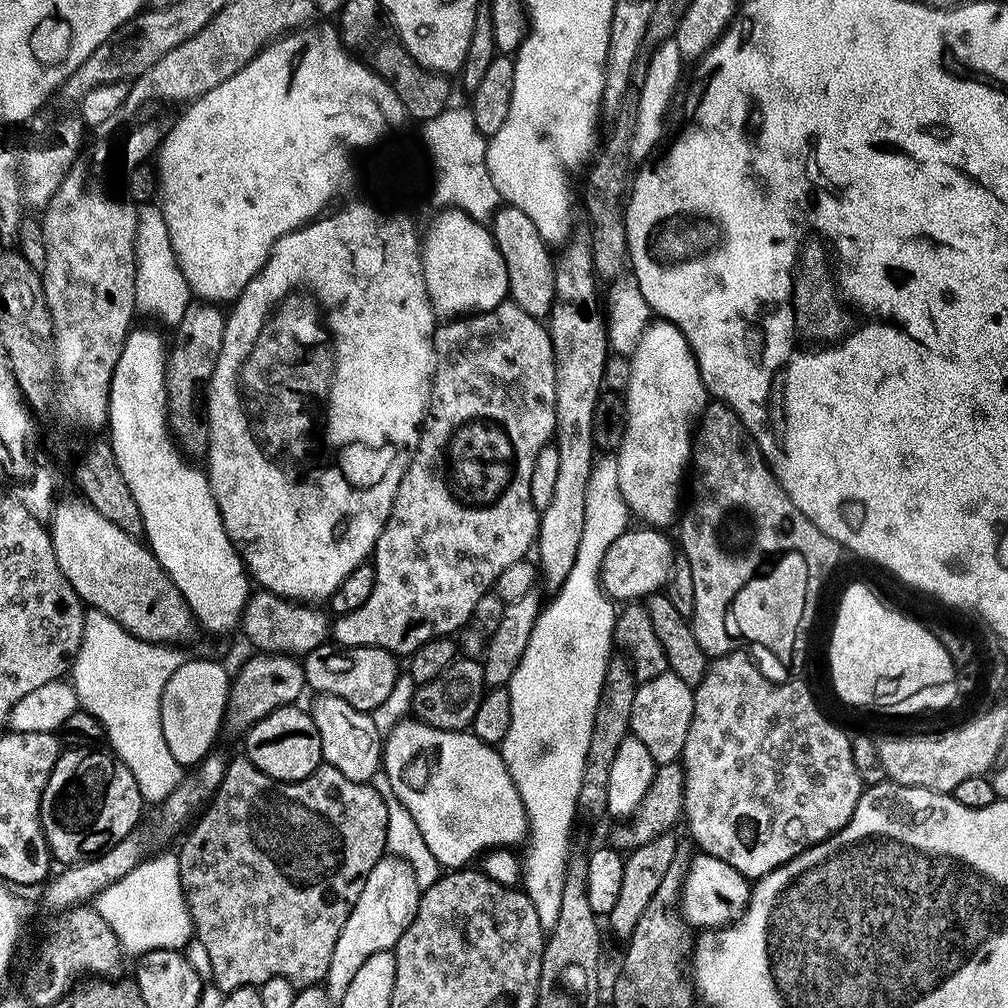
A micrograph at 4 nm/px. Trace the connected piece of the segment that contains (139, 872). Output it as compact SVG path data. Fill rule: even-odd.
M175 851L164 852L161 856L154 857L153 860L151 858L141 860L137 868L130 870L130 874L126 874L118 882L102 889L99 896L95 897L94 907L98 914L102 914L102 918L106 918L110 930L114 930L114 934L120 939L121 948L128 954L132 954L132 952L139 954L159 948L180 950L194 936L192 919L184 901L184 891L180 885L178 855Z

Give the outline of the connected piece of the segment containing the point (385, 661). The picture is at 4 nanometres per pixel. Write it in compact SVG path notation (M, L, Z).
M329 642L310 650L302 658L304 665L304 683L313 693L321 696L337 696L342 702L350 702L354 710L370 713L383 709L392 691L396 688L396 679L402 676L402 668L396 665L397 657L384 648L341 648Z

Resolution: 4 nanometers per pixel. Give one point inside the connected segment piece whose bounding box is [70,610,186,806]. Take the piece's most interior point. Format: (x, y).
(118, 678)

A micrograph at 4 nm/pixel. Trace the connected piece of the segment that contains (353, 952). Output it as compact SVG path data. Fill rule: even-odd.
M385 854L374 870L370 870L366 886L362 886L362 894L358 894L358 902L354 902L346 926L342 926L342 934L338 934L338 942L334 942L334 954L330 954L326 987L333 1002L344 997L346 986L350 986L354 974L358 974L358 966L362 966L370 954L395 949L398 938L402 938L416 913L421 891L409 865L397 856Z

